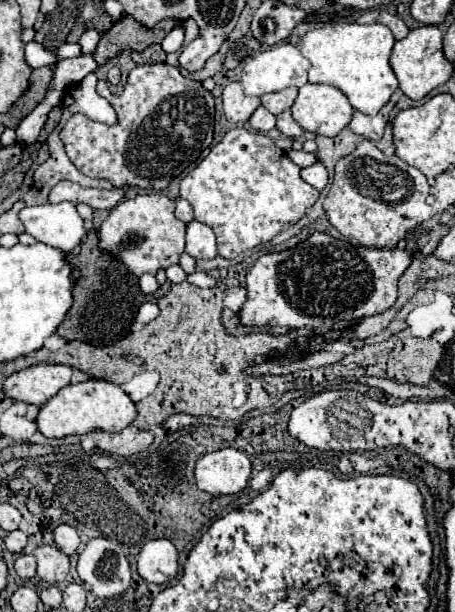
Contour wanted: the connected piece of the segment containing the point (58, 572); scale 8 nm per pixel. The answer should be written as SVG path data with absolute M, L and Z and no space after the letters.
M39 546L35 558L37 576L47 584L57 584L69 574L69 558L57 546Z

